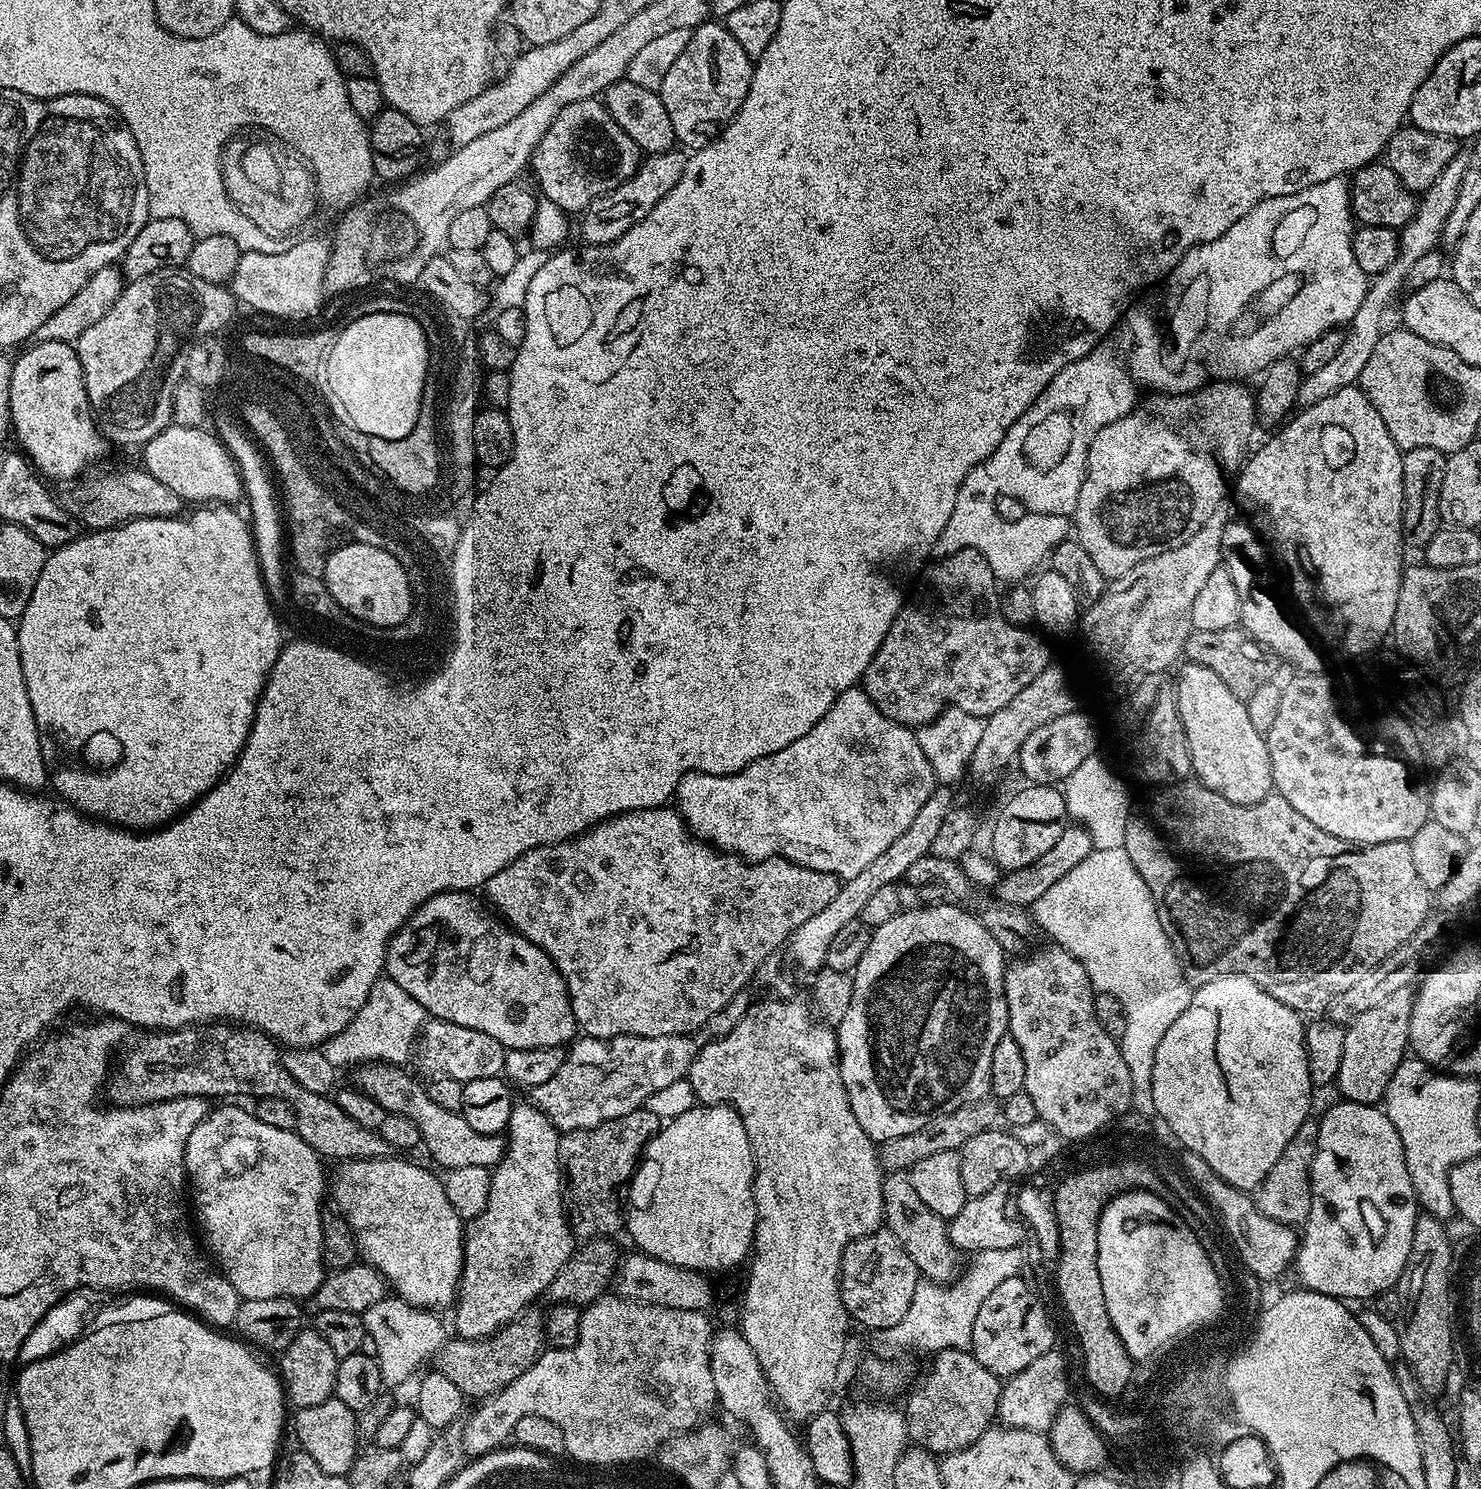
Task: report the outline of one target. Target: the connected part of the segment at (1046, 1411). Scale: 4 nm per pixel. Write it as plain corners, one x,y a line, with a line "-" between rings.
1051,1350
1035,1358
1030,1366
1026,1366
1001,1387
998,1416
1007,1427
1041,1433
1047,1433
1051,1428
1052,1420
1065,1407
1067,1400
1064,1399
1068,1396
1068,1372
1064,1369
1063,1358
1057,1352

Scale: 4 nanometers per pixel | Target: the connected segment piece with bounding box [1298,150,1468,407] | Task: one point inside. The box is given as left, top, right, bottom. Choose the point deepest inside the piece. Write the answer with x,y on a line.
1424,232

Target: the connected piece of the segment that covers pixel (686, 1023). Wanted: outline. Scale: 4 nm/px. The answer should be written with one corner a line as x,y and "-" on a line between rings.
665,806
623,812
621,816
601,820
593,828
570,840
526,850
526,854
498,870
494,878
486,881
482,885
482,892
488,895
487,903
515,931
534,942
534,946
541,948
556,964
562,978
568,983
568,997
574,1010
577,1029
583,1035
609,1040
615,1036
686,1036
701,1031
704,1024
714,1018
714,1014
718,1014
737,994
745,991
749,987
748,983
753,983
762,965
783,949
794,930
798,930
798,926
802,926
809,918
814,918
814,914
834,902
841,883
839,876
810,870
780,856
749,862
731,852
721,852
720,849
696,839
688,831
679,811
675,807

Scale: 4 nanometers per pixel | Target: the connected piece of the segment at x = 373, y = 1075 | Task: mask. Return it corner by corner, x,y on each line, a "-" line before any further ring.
370,1064
360,1066
355,1069
356,1080
355,1087
361,1088
366,1094
370,1094
370,1098
374,1098
374,1102
378,1102
388,1112
394,1114
402,1114
406,1118
410,1118
410,1122
414,1122
414,1126
418,1126
418,1134
423,1151
428,1151
432,1155
432,1160
436,1164
441,1164
444,1170
449,1170
460,1166
482,1166
489,1170
496,1167
496,1163
504,1156
504,1145
506,1143
503,1135
495,1136
494,1134
478,1134
478,1130
466,1123
466,1118
459,1112
451,1112
450,1110
442,1110
442,1106
437,1106
431,1100
427,1087
423,1083
419,1084
410,1073
407,1067
399,1064

